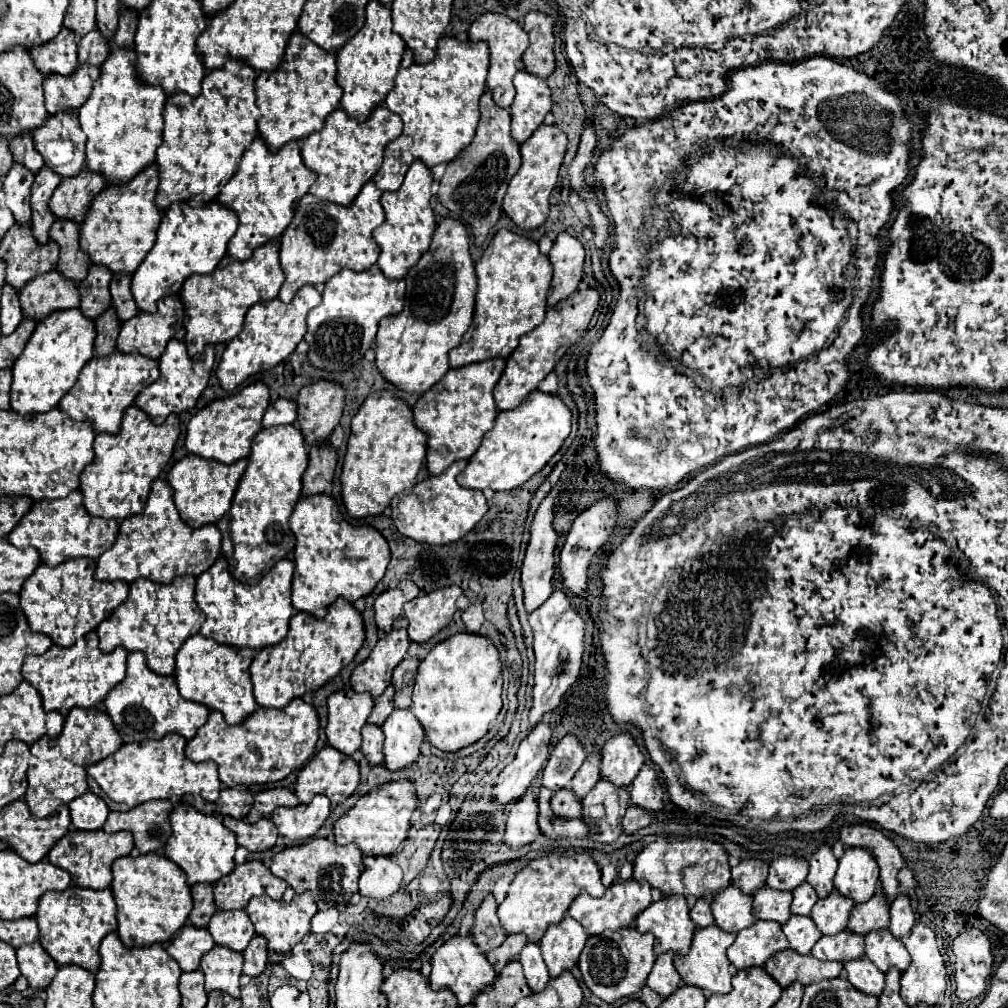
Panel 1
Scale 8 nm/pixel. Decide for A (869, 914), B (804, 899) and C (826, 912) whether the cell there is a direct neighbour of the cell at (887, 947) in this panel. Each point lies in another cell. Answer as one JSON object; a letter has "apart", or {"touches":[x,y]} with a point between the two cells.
{"A":{"touches":[876,929]},"B":"apart","C":"apart"}

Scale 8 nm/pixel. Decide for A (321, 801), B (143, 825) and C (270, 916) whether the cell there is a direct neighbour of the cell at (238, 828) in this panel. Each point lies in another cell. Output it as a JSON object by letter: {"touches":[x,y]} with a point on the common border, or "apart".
{"A":{"touches":[274,825]},"B":"apart","C":"apart"}

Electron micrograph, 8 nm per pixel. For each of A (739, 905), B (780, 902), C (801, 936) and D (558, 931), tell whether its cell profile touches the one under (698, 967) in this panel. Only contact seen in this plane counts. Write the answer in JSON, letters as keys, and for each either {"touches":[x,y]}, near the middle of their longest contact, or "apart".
{"A":{"touches":[724,931]},"B":"apart","C":"apart","D":"apart"}

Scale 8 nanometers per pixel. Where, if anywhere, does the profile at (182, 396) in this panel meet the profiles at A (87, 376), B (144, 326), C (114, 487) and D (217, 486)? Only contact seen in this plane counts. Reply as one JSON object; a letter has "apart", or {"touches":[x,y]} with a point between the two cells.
{"A":{"touches":[150,383]},"B":{"touches":[164,349]},"C":{"touches":[149,416]},"D":"apart"}

